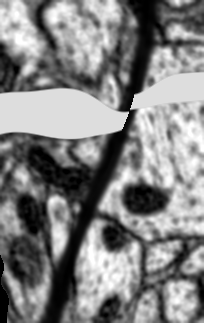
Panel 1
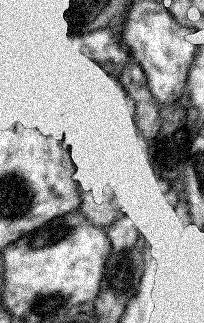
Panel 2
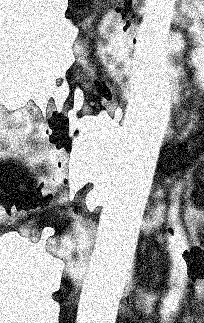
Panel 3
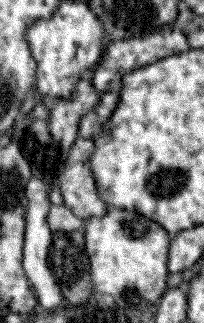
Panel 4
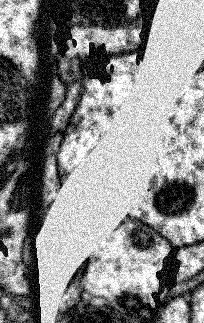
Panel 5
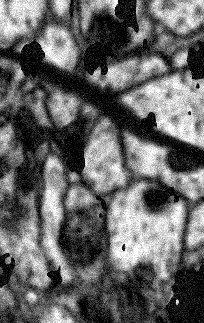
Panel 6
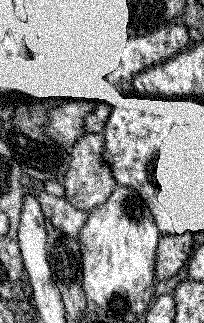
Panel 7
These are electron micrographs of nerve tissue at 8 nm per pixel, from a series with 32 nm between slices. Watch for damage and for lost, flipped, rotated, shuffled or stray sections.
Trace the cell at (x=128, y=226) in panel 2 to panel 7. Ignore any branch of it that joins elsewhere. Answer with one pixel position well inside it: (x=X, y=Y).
(x=63, y=217)

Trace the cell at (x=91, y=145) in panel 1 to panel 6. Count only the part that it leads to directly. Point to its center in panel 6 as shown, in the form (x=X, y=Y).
(x=64, y=103)

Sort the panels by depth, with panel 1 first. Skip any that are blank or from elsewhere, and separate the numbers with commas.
1, 6, 4, 5, 3, 7, 2

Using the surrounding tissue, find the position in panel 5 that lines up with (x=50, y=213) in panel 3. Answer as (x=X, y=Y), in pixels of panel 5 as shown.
(x=144, y=227)

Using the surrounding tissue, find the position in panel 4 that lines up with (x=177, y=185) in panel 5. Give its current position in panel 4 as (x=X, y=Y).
(x=171, y=168)

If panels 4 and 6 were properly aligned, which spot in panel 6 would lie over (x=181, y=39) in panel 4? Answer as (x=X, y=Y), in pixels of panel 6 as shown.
(x=160, y=62)

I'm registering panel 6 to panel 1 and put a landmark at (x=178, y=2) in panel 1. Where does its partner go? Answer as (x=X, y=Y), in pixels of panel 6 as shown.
(x=185, y=29)

